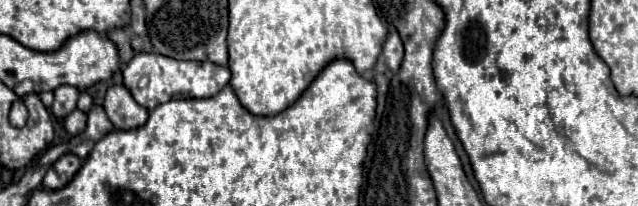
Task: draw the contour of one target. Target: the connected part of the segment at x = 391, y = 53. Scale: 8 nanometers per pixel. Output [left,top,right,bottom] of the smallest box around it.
[383,31,404,71]

